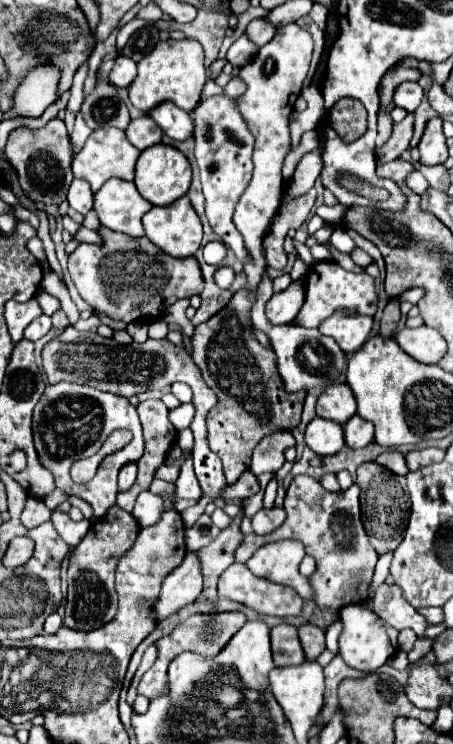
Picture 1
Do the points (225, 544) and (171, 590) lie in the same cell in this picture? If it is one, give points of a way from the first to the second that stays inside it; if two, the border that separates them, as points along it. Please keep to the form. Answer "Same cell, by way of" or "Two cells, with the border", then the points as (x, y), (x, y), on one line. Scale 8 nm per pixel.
Two cells, with the border (198, 551), (200, 565), (202, 566), (202, 573), (204, 578), (202, 598)

